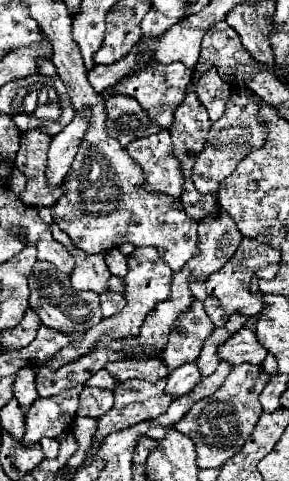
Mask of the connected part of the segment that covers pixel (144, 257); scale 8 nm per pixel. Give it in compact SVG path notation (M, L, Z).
M137 247L131 255L129 255L129 273L127 277L123 279L125 281L125 309L121 313L117 313L115 317L109 317L109 319L103 319L99 325L95 325L93 329L89 329L89 335L85 335L85 339L81 341L81 347L67 347L65 351L59 351L57 359L53 359L49 365L53 369L69 363L69 361L75 361L77 357L89 353L89 343L93 343L93 339L97 339L97 335L101 335L101 331L115 331L113 335L135 335L145 319L145 315L149 311L153 311L153 307L159 303L159 301L165 301L171 293L171 275L173 271L169 269L169 265L163 263L159 251L153 249L153 247Z

